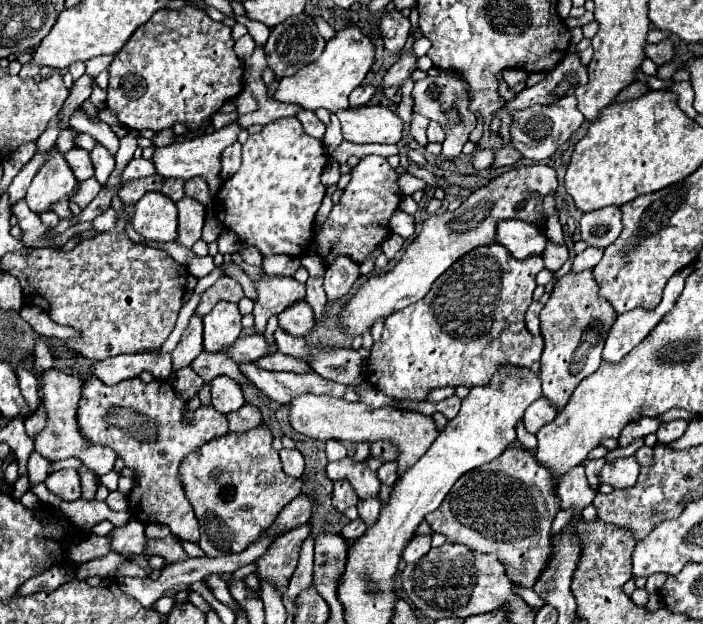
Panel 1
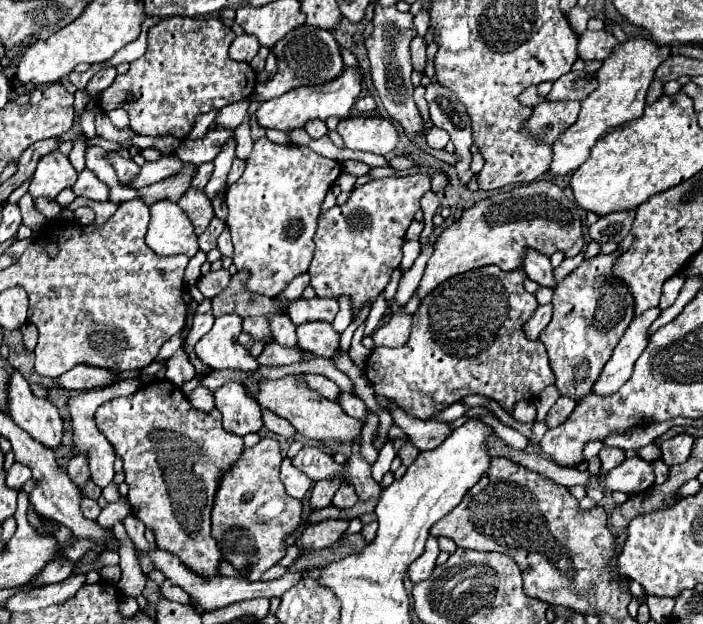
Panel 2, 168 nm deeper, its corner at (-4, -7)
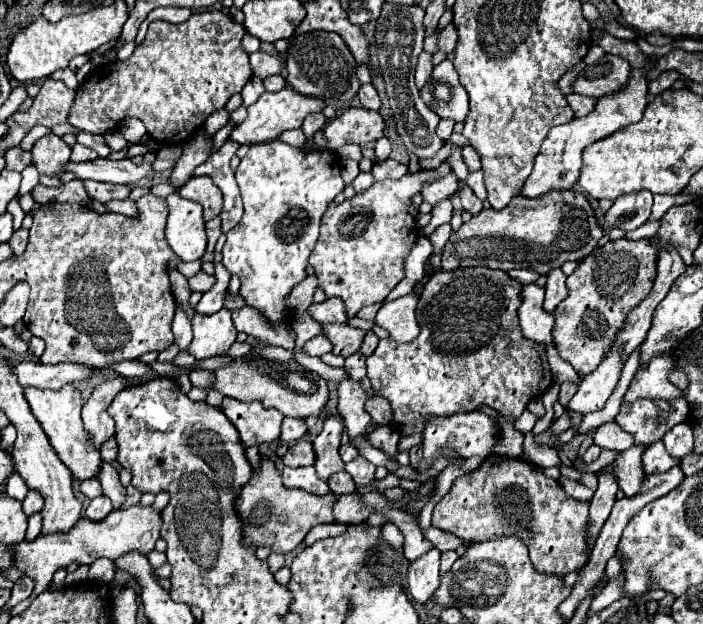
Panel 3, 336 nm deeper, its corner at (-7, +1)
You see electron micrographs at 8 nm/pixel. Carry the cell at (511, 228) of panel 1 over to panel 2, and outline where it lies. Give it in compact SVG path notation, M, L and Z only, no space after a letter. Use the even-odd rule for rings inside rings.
M532 247L524 253L522 259L522 269L526 271L526 275L540 283L542 287L554 287L554 279L552 279L552 265L550 265L550 257L542 255L540 251L532 251Z

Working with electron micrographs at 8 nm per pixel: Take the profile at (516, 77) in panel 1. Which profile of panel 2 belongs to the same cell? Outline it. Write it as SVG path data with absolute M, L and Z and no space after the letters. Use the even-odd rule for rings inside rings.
M530 85L528 89L524 89L524 91L522 91L522 95L520 95L518 99L520 99L520 103L522 103L522 105L528 105L528 107L536 107L536 103L546 101L544 97L540 97L540 95L538 95L538 89L536 89L534 85Z

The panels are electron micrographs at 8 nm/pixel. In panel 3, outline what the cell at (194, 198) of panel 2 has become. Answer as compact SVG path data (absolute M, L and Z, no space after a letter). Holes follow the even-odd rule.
M203 175L203 177L193 177L189 179L181 189L179 189L179 195L183 199L189 199L189 201L195 201L199 205L203 205L205 209L205 221L217 217L221 213L221 207L223 207L223 195L219 191L219 187L213 183L211 177Z

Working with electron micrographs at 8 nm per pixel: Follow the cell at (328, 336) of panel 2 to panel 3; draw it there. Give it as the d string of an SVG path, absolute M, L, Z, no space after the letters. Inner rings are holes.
M323 325L323 331L325 335L331 339L331 343L335 343L333 347L333 353L335 355L341 355L341 357L351 357L355 355L361 345L363 345L363 337L365 337L365 331L363 329L355 329L351 325Z

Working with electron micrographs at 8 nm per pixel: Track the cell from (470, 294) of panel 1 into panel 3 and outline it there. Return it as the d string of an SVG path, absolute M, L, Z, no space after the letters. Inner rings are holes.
M487 267L455 271L441 269L433 277L429 277L417 303L417 321L421 327L419 337L411 343L381 339L375 353L367 359L367 377L371 381L373 393L377 397L385 397L393 409L393 419L389 427L407 437L413 433L421 433L429 417L447 417L455 413L477 411L479 407L487 405L499 413L499 417L495 419L499 437L491 453L513 459L519 457L523 451L523 433L513 427L513 421L527 409L527 403L531 399L541 397L551 385L551 371L545 347L513 335L513 329L517 329L519 303L521 283L511 279L505 271L495 271Z

